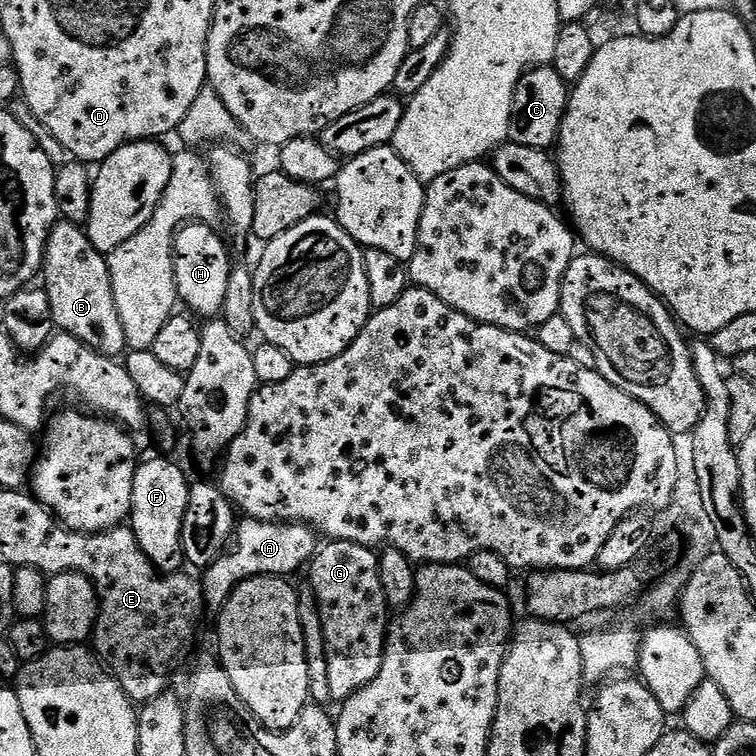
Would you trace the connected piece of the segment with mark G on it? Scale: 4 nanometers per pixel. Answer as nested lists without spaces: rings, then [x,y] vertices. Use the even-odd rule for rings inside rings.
[[[328,540],[325,545],[310,561],[310,588],[316,595],[326,638],[326,675],[330,677],[330,694],[333,701],[343,702],[374,682],[378,670],[382,670],[384,645],[390,627],[390,609],[382,590],[380,556],[373,549],[345,540]]]

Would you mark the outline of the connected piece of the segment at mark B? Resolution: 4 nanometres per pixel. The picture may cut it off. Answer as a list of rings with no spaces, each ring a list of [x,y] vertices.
[[[58,222],[52,227],[48,249],[44,251],[43,280],[42,288],[48,294],[53,322],[61,333],[78,338],[103,356],[125,355],[128,339],[114,302],[108,261],[105,253],[92,245],[81,225]]]

